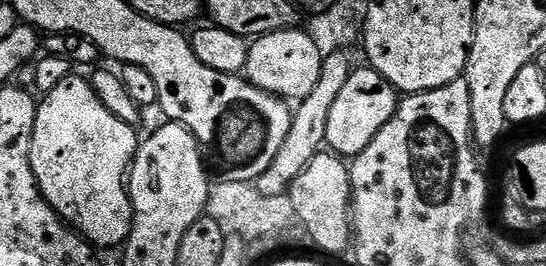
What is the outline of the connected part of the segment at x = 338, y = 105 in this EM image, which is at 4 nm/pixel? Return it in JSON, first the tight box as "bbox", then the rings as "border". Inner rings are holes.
{"bbox":[325,66,400,158],"border":[[[370,66],[356,67],[352,71],[349,82],[345,82],[341,94],[333,101],[333,110],[329,114],[329,122],[325,122],[326,147],[340,158],[354,158],[381,134],[381,126],[393,118],[399,109],[400,93],[383,75]]]}

